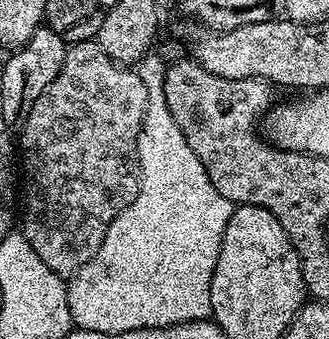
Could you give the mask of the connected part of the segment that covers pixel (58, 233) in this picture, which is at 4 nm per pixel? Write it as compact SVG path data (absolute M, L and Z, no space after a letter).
M95 39L70 44L61 73L33 101L33 109L29 109L29 117L17 135L17 151L23 154L23 195L27 198L21 234L45 265L59 276L70 276L97 253L107 227L137 197L137 141L146 104L147 90L138 70L115 63Z

